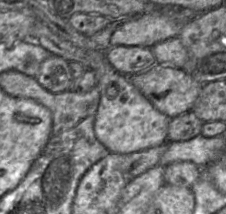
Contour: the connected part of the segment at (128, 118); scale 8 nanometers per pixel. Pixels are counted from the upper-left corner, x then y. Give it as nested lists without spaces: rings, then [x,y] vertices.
[[[108,62],[94,72],[100,99],[94,118],[94,133],[109,152],[128,155],[167,142],[170,118],[159,112],[130,82]]]

